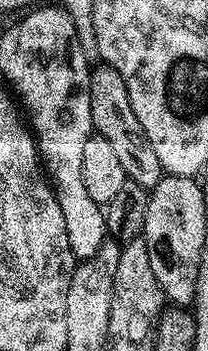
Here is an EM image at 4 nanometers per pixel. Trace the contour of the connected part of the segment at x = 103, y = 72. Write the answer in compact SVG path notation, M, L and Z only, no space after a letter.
M97 64L97 69L90 73L92 94L90 95L90 113L92 128L99 136L104 137L118 150L122 167L126 167L126 175L130 181L142 183L144 189L152 190L161 177L165 176L163 166L160 165L158 155L154 155L154 147L134 115L134 107L130 101L130 91L126 91L126 79L118 75L112 65Z

